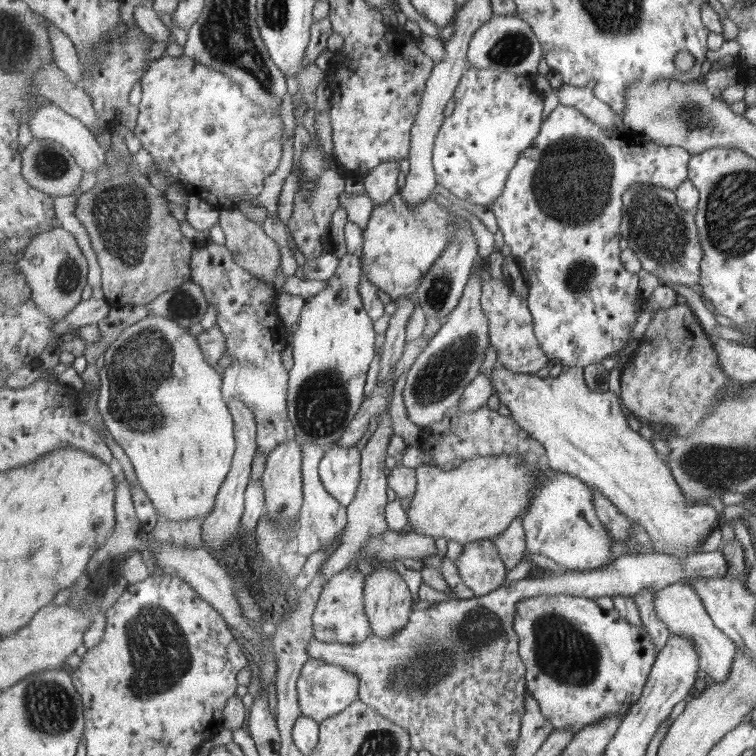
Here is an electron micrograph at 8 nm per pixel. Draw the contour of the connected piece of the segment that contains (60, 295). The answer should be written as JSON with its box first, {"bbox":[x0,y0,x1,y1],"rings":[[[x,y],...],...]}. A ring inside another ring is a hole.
{"bbox":[17,226,89,323],"rings":[[[61,226],[49,233],[35,236],[17,266],[26,274],[32,288],[33,301],[53,323],[61,322],[82,301],[81,294],[87,286],[89,264],[75,236]]]}

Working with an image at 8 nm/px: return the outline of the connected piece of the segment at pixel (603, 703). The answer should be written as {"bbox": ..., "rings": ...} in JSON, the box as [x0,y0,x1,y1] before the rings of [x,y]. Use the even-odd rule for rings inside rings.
{"bbox":[514,594,658,733],"rings":[[[567,594],[533,596],[533,598],[521,600],[515,609],[517,609],[517,614],[515,614],[514,627],[520,638],[520,652],[527,669],[526,691],[537,700],[541,713],[553,722],[554,732],[560,729],[572,729],[575,733],[579,733],[586,727],[591,727],[595,722],[603,720],[603,718],[626,717],[631,708],[639,703],[658,656],[657,645],[655,645],[655,641],[653,641],[653,637],[647,628],[631,624],[631,621],[627,621],[625,617],[621,616],[616,608],[603,610],[601,606],[596,604],[595,600],[581,596]]]}

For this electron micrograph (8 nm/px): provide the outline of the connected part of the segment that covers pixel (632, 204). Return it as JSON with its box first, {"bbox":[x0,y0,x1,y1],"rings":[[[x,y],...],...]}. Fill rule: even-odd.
{"bbox":[622,184,703,289],"rings":[[[634,184],[623,194],[622,238],[641,260],[643,269],[655,275],[660,283],[683,284],[697,289],[701,281],[703,252],[694,212],[678,204],[673,189],[653,184]]]}

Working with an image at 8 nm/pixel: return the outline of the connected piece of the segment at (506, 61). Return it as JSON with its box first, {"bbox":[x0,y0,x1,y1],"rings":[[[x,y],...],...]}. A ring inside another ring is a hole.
{"bbox":[468,14,544,76],"rings":[[[518,14],[494,15],[475,32],[469,43],[468,60],[477,69],[495,69],[503,72],[534,76],[544,57],[542,44],[532,26]]]}

